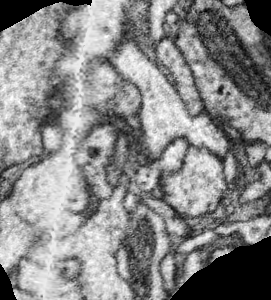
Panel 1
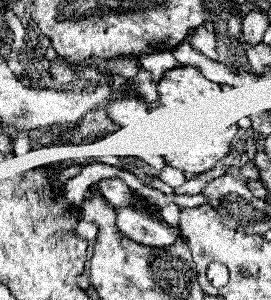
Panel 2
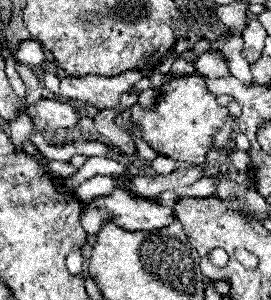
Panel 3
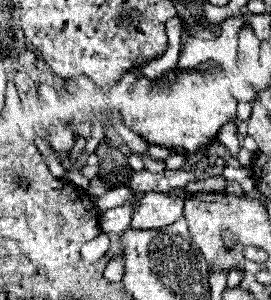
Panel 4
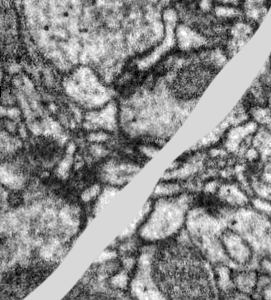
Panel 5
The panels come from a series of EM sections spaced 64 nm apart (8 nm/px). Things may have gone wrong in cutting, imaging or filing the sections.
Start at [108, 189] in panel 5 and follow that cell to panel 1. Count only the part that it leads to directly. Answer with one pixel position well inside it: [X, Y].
[51, 133]

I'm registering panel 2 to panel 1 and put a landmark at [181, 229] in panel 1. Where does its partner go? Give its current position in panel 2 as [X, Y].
[234, 163]

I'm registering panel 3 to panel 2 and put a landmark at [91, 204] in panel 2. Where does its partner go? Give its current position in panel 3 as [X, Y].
[87, 197]

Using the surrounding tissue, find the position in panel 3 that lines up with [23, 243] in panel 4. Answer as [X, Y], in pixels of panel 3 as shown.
[13, 245]

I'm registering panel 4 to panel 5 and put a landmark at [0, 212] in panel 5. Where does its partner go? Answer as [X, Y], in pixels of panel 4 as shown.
[16, 217]

